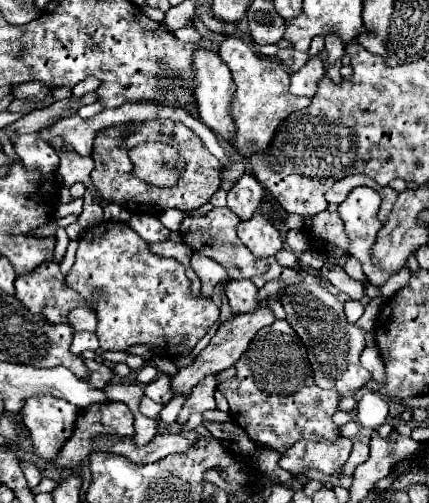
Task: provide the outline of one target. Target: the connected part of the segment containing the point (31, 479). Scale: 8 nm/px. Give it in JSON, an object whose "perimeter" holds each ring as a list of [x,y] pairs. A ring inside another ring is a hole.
{"perimeter":[[[26,461],[21,464],[21,467],[24,475],[26,475],[26,479],[28,479],[28,487],[36,487],[40,483],[40,479],[42,479],[38,468],[34,464]]]}

